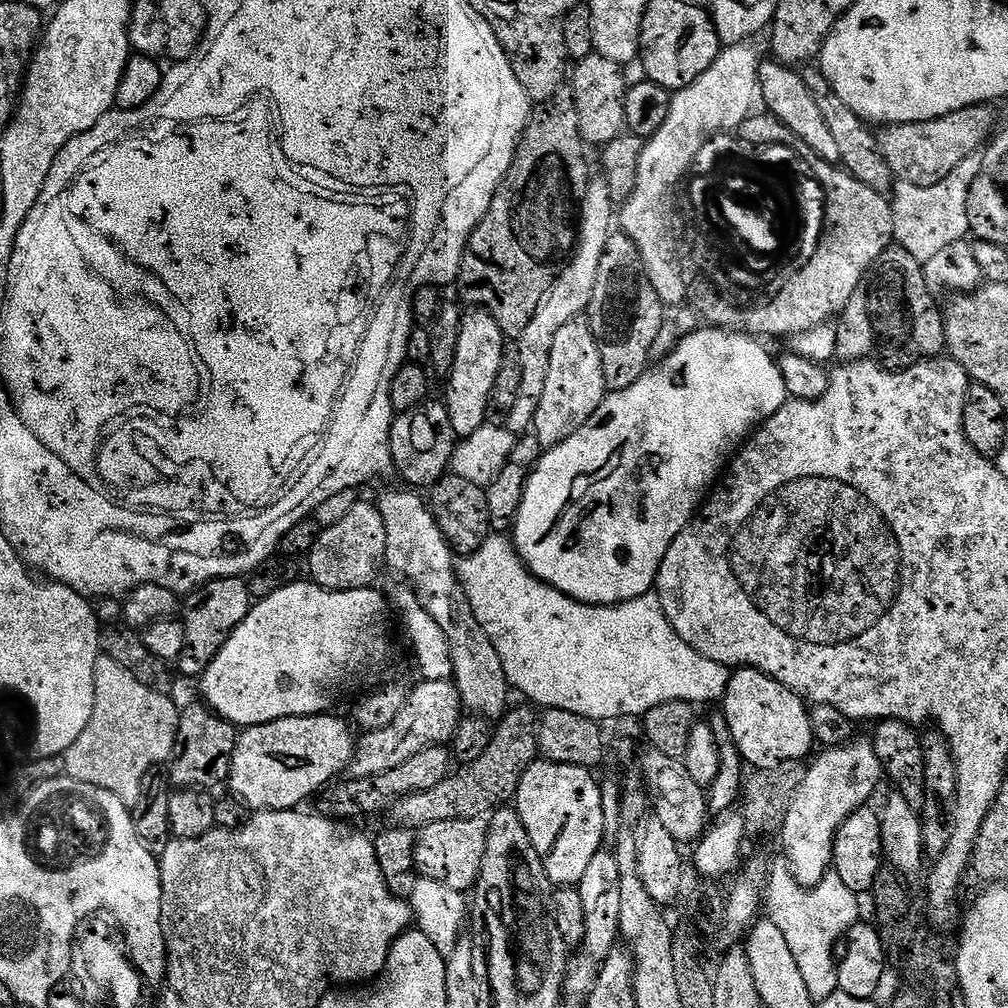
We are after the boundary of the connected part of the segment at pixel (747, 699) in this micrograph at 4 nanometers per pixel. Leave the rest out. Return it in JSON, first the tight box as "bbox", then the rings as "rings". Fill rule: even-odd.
{"bbox":[722,668,814,768],"rings":[[[754,668],[733,671],[722,701],[722,711],[745,765],[776,768],[779,764],[796,764],[812,752],[814,721],[809,705],[777,680],[768,679],[763,672]]]}

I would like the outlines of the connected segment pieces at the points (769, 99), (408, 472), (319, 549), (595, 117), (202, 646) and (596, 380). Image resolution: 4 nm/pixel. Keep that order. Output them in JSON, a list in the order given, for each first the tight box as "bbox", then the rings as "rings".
[{"bbox":[758,60,838,163],"rings":[[[776,60],[761,61],[759,66],[758,92],[761,103],[765,104],[765,111],[775,117],[793,138],[798,138],[805,149],[815,154],[815,157],[823,163],[831,163],[838,160],[835,141],[828,128],[816,100],[810,95],[810,88],[803,78],[796,74],[795,69],[781,64]]]},{"bbox":[392,403,458,490],"rings":[[[443,403],[436,404],[433,408],[428,407],[397,415],[392,424],[392,463],[395,471],[400,471],[401,478],[408,483],[405,485],[416,490],[435,489],[436,485],[445,479],[452,463],[452,455],[458,447],[458,437],[450,422],[447,407]]]},{"bbox":[307,503,388,592],"rings":[[[353,503],[346,518],[342,518],[338,526],[325,531],[318,543],[307,557],[308,572],[311,583],[317,584],[327,592],[350,592],[371,588],[377,582],[380,564],[385,563],[388,555],[386,546],[386,526],[382,522],[382,514],[375,503]]]},{"bbox":[570,54,630,146],"rings":[[[589,54],[577,68],[575,65],[570,88],[572,84],[572,96],[576,99],[576,121],[580,123],[580,137],[584,139],[585,145],[607,146],[625,131],[625,100],[630,84],[624,81],[624,76],[620,72],[623,71],[619,65],[595,54]]]},{"bbox":[178,577,254,680],"rings":[[[237,577],[211,582],[207,598],[189,612],[184,620],[188,654],[183,655],[178,662],[178,667],[184,675],[194,680],[203,677],[210,661],[223,646],[224,634],[232,633],[248,617],[254,602],[250,600],[250,592],[244,583],[246,582],[243,579]]]},{"bbox":[534,322,608,450],"rings":[[[575,322],[563,326],[554,338],[549,378],[546,379],[546,388],[537,408],[534,423],[537,440],[535,443],[541,449],[544,447],[544,450],[559,449],[574,433],[589,427],[590,421],[597,415],[595,412],[605,403],[608,391],[602,355],[599,354],[598,342],[589,325]]]}]

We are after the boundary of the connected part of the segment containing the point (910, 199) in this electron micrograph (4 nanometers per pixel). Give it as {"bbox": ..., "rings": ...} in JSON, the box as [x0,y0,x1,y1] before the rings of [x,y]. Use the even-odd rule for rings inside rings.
{"bbox":[890,153,983,266],"rings":[[[976,153],[956,166],[943,184],[934,187],[911,187],[910,182],[896,180],[893,183],[890,207],[892,209],[893,241],[905,255],[911,257],[918,266],[933,260],[944,250],[957,247],[967,238],[969,226],[969,194],[982,172],[983,153]]]}

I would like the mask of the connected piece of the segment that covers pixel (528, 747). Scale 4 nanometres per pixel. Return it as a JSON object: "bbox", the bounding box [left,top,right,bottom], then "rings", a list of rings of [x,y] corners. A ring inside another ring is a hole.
{"bbox":[391,707,538,830],"rings":[[[523,707],[517,712],[509,711],[499,721],[500,729],[495,729],[482,764],[496,772],[483,772],[482,767],[472,766],[467,769],[469,772],[449,775],[443,784],[434,786],[434,790],[404,797],[391,809],[391,823],[397,829],[423,830],[432,824],[446,824],[450,820],[476,822],[479,816],[487,817],[505,807],[516,795],[521,774],[538,759],[538,716],[531,707]]]}

